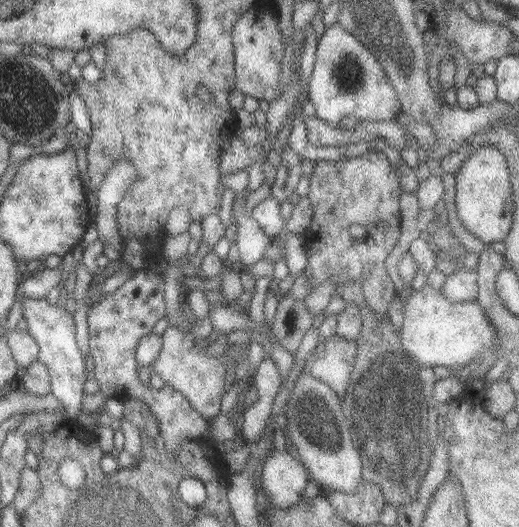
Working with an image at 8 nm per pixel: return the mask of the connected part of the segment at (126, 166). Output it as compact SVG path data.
M121 157L105 175L105 178L101 181L98 189L94 191L95 202L97 208L95 209L94 226L97 232L97 239L102 242L102 255L106 257L108 261L118 260L121 255L121 240L117 231L116 221L116 208L117 203L122 199L123 193L129 186L129 183L133 180L133 166L125 161L124 157Z

